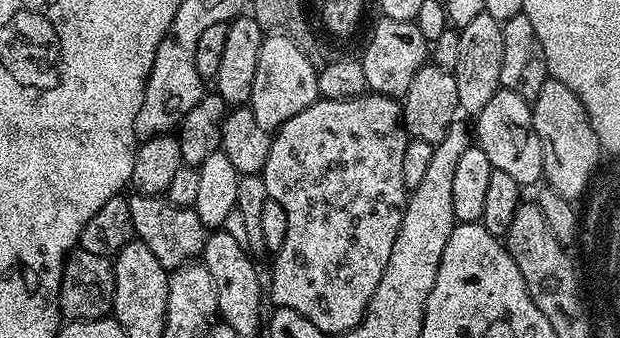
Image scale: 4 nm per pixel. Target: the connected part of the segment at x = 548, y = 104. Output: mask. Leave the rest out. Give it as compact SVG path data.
M549 77L542 84L531 107L534 132L538 132L544 153L544 178L547 185L564 198L576 200L577 190L584 184L587 171L591 170L596 156L596 142L592 131L588 130L584 112L576 98L568 93L568 88L554 77Z

